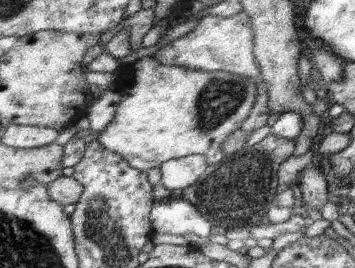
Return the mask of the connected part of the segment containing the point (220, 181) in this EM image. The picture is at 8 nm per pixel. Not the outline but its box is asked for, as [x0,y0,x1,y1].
[183,134,295,226]

